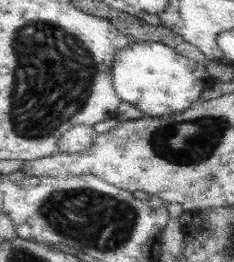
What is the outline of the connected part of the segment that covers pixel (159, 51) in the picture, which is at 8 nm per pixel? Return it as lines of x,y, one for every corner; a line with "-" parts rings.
133,39
116,54
112,69
117,94
149,117
169,116
190,109
203,96
210,76
202,64
178,54
174,47
148,40

